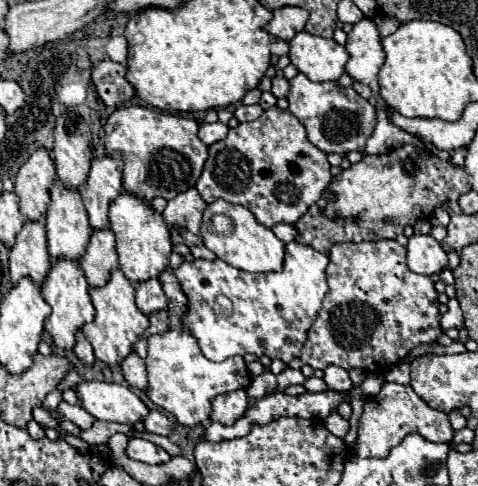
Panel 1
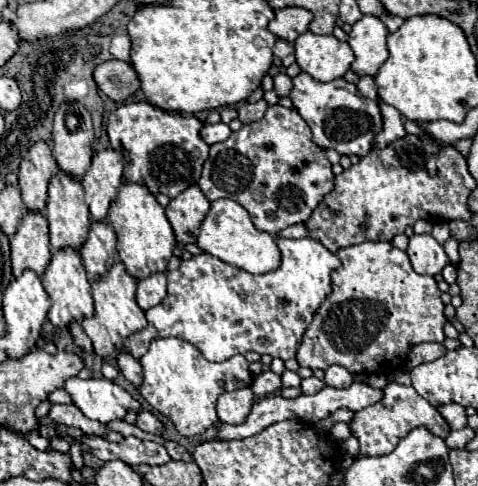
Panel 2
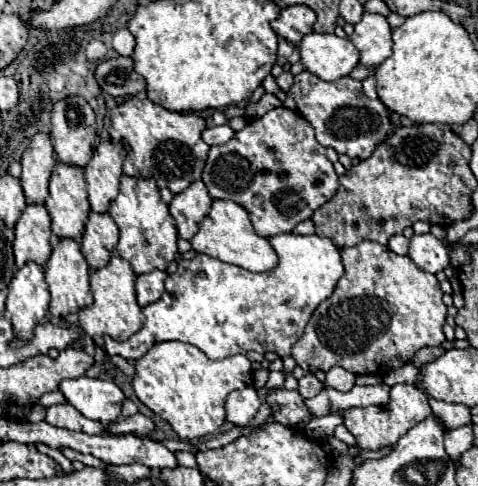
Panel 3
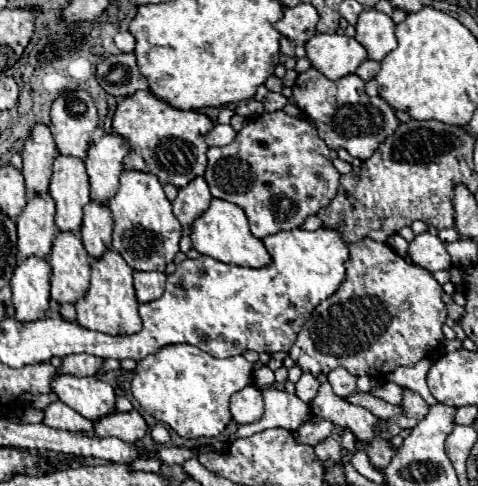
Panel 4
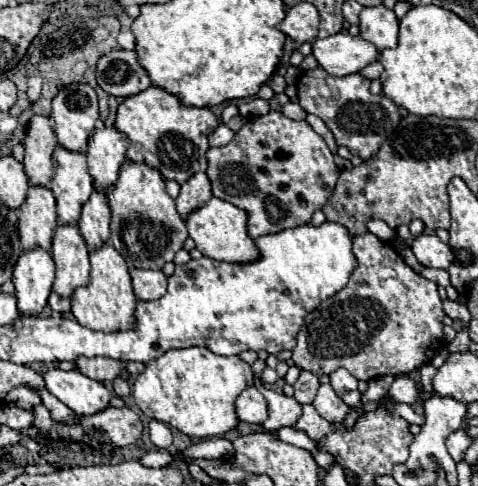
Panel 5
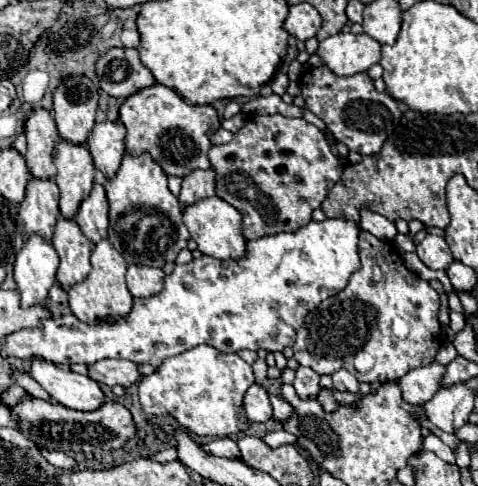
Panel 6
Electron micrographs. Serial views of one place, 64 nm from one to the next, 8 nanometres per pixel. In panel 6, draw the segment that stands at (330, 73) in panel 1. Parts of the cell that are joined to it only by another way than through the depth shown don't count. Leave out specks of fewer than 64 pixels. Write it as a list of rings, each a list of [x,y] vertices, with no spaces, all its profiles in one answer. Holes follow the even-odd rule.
[[[338,32],[322,40],[316,54],[338,76],[352,76],[378,64],[382,60],[382,46],[368,34]]]

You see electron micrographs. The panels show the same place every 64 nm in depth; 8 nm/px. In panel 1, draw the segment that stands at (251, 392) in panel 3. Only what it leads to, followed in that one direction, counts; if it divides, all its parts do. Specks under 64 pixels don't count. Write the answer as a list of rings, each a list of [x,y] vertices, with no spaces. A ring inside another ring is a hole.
[[[244,388],[236,390],[236,392],[220,394],[212,402],[212,422],[230,426],[236,420],[240,420],[240,416],[244,416],[246,410],[248,410],[248,394]]]

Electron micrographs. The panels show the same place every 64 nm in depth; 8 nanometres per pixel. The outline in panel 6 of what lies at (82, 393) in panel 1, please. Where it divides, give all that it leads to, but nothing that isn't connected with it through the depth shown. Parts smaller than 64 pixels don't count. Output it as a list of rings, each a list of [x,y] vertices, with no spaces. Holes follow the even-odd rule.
[[[30,358],[28,374],[58,402],[74,410],[96,410],[104,402],[104,394],[88,376],[64,370],[44,358]]]

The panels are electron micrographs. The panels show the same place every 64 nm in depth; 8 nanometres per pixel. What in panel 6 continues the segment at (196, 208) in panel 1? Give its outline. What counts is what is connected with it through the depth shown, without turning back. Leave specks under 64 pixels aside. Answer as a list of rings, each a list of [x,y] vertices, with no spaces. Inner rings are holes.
[[[212,168],[194,170],[188,176],[184,176],[178,200],[184,206],[188,206],[188,204],[194,204],[196,200],[214,196],[214,194],[216,194],[216,172]]]

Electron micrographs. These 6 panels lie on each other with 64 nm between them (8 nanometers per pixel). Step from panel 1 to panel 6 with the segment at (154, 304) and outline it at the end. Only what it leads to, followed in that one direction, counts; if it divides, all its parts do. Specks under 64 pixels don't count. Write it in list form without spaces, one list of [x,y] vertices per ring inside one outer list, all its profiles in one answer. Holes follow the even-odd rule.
[[[128,266],[126,284],[132,296],[154,296],[164,286],[164,272],[152,266]]]

